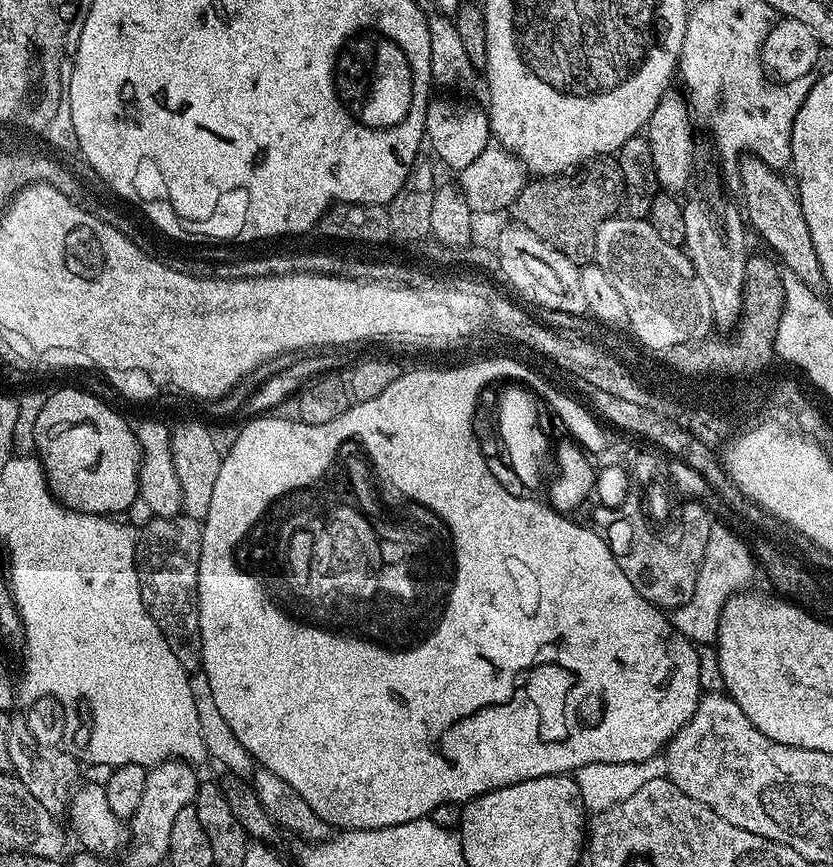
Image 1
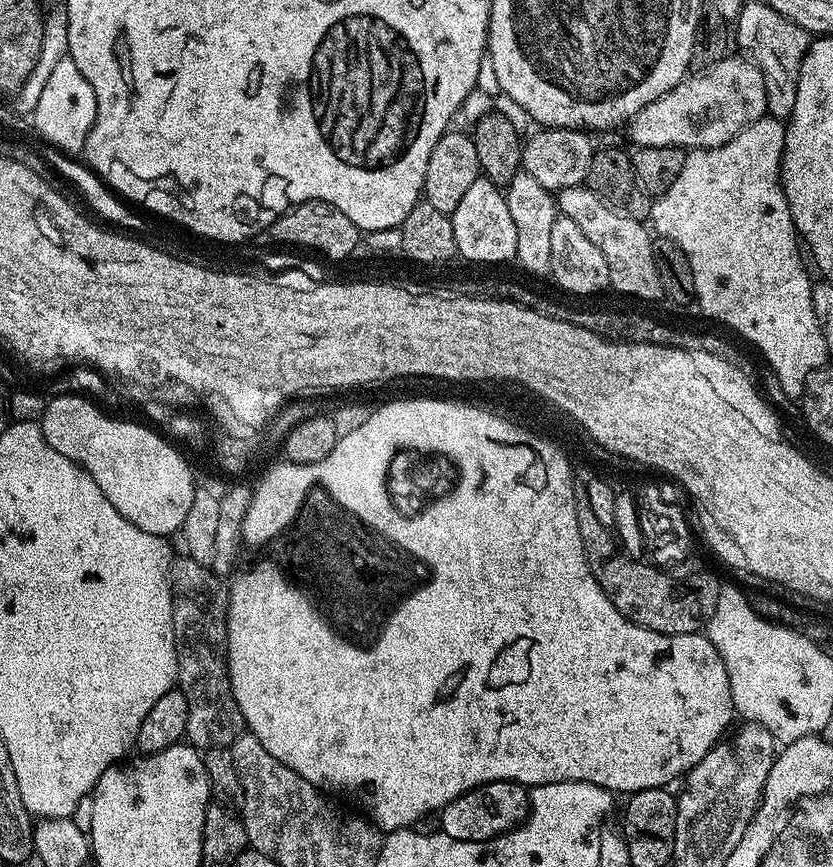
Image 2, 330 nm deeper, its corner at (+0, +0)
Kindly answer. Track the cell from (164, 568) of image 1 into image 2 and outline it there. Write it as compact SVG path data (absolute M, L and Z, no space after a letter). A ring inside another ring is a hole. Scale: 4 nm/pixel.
M187 558L177 559L172 565L172 607L174 609L174 638L176 639L176 657L178 666L176 667L176 678L181 692L186 694L186 706L188 707L188 717L186 718L186 740L187 743L197 749L205 748L226 748L232 745L235 740L245 731L246 725L242 716L242 710L238 710L238 702L232 693L232 683L228 677L228 593L225 581L212 571L211 567L199 564Z

